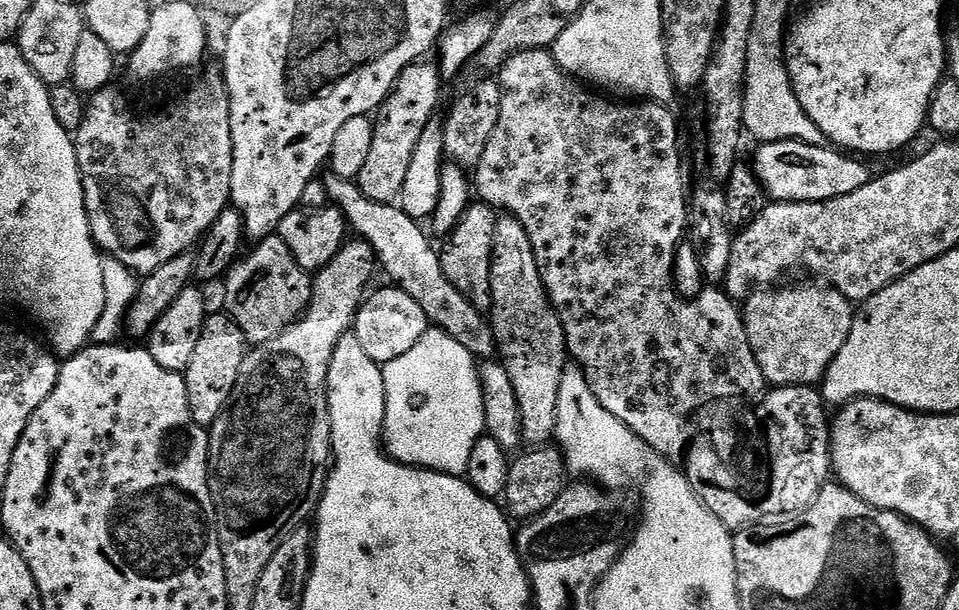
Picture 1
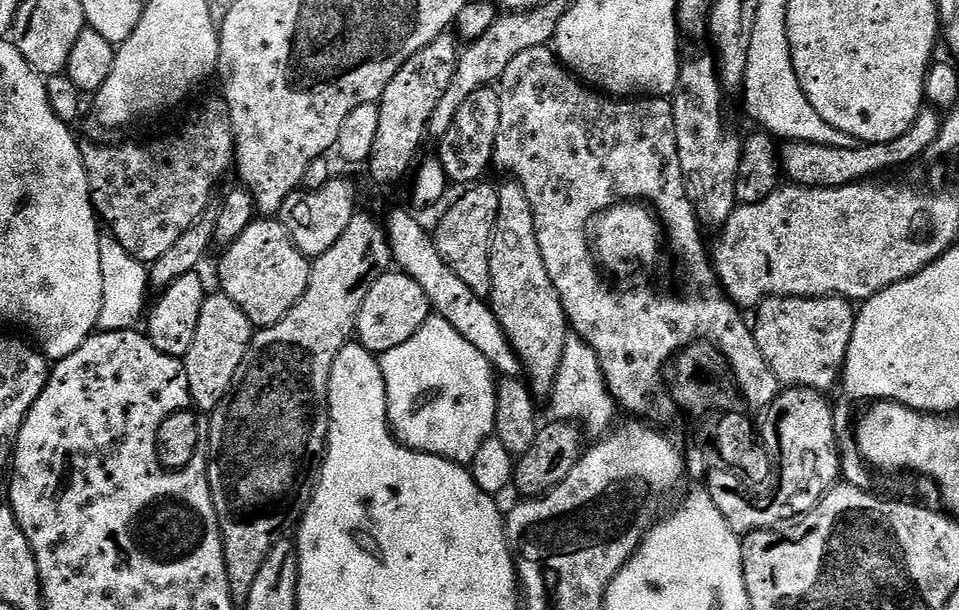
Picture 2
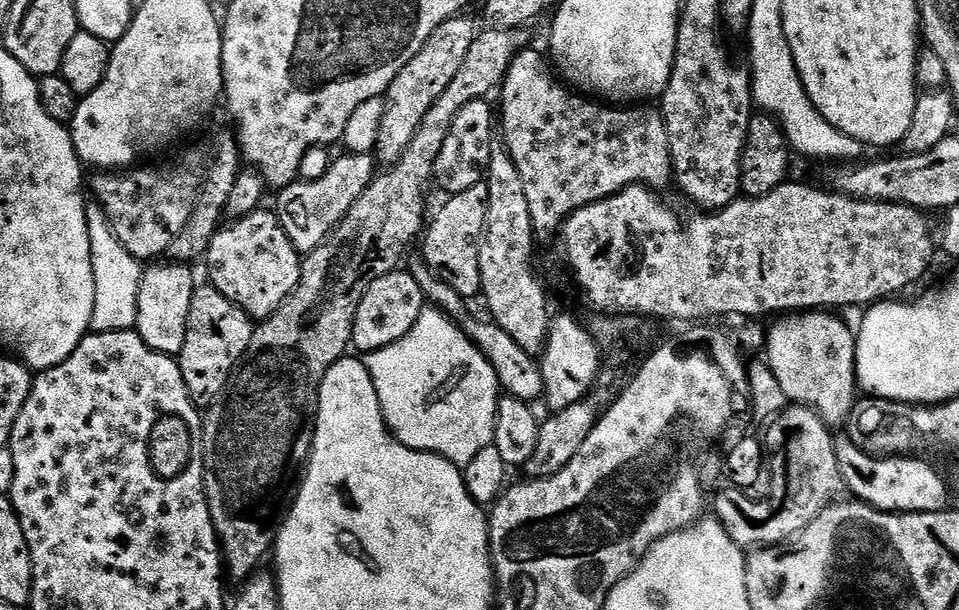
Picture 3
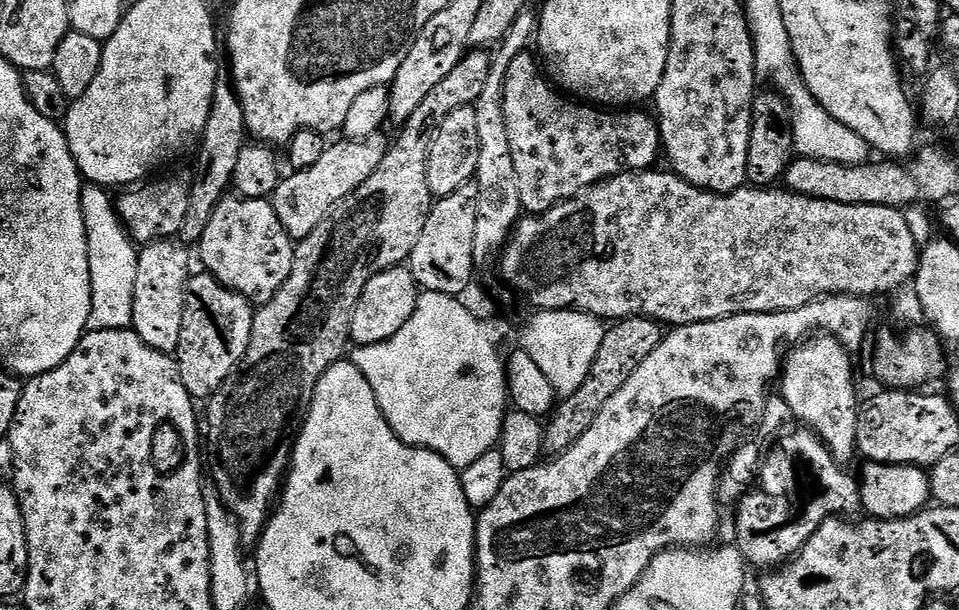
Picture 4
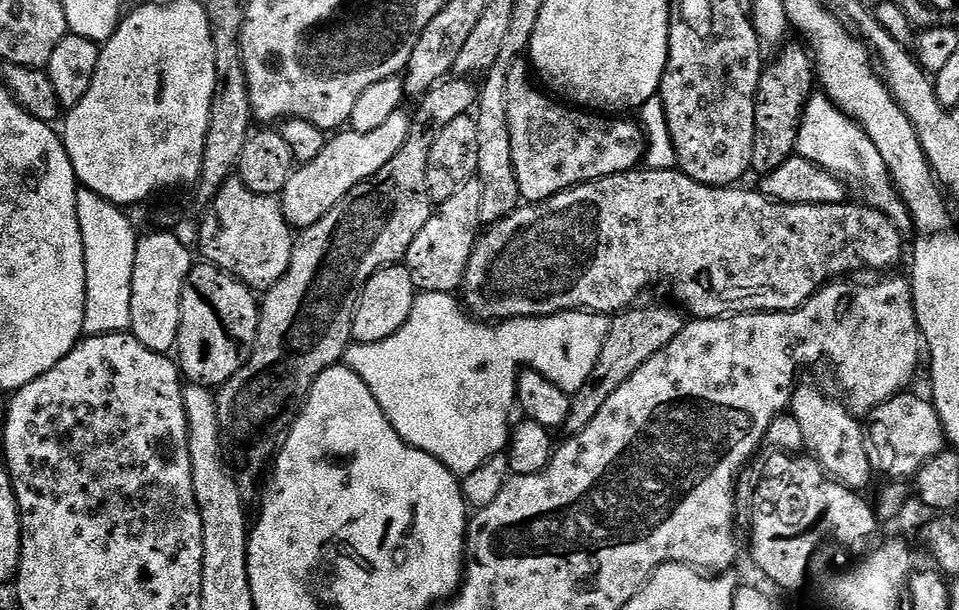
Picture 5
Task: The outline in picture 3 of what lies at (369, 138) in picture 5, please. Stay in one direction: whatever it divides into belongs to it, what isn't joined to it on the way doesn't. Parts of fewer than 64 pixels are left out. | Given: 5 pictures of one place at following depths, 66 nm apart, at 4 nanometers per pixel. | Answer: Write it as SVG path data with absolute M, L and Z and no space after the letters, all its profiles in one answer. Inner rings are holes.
M348 152L336 156L322 178L314 181L297 179L296 183L279 189L274 211L280 220L280 229L290 238L290 242L301 254L313 252L332 231L340 225L342 218L358 202L358 198L372 184L372 177L377 175L378 164L369 153Z

